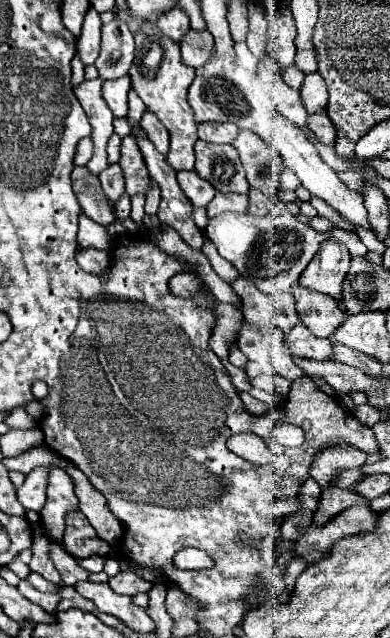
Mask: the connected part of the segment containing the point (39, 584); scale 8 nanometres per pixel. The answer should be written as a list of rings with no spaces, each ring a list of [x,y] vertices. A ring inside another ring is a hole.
[[[34,572],[26,578],[26,582],[30,582],[30,584],[32,584],[36,590],[40,590],[40,592],[54,592],[54,594],[56,594],[56,592],[62,588],[62,584],[48,582],[46,578],[42,578],[40,574],[34,574]]]

